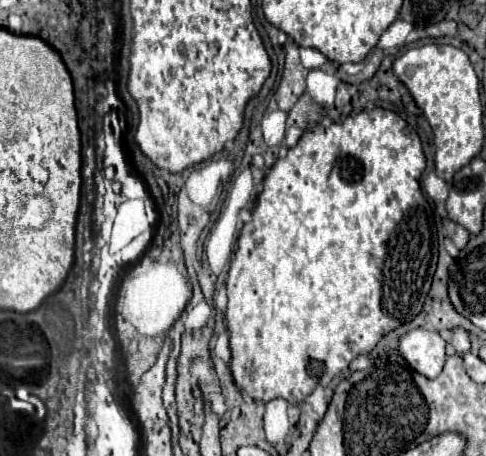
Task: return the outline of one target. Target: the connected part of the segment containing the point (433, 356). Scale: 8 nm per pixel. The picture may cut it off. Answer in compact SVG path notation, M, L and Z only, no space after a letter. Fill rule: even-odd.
M415 328L401 336L399 352L419 374L427 378L437 378L445 364L447 342L439 332L429 332L425 328Z

